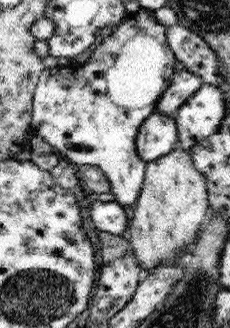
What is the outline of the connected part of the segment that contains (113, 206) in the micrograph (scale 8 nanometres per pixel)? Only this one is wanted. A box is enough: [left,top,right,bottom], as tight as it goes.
[89,201,130,235]

